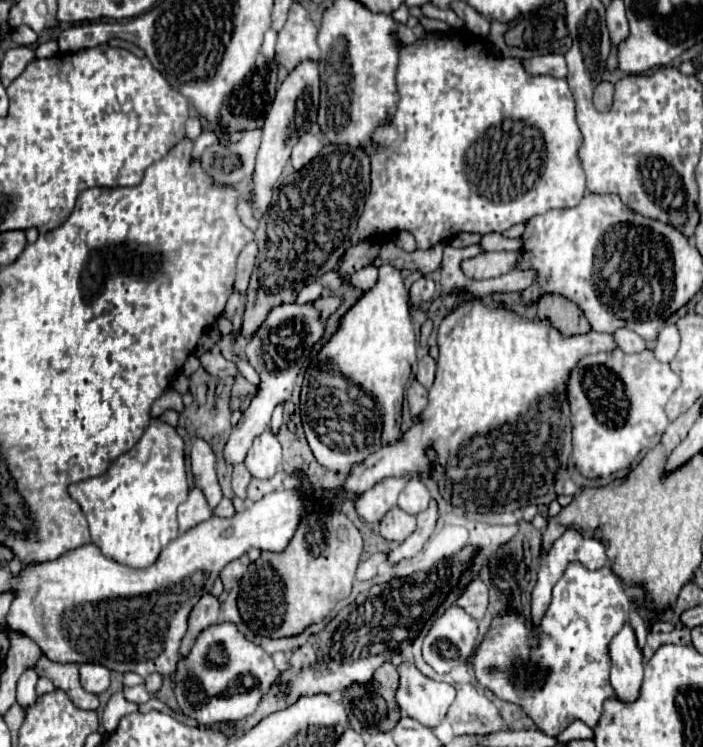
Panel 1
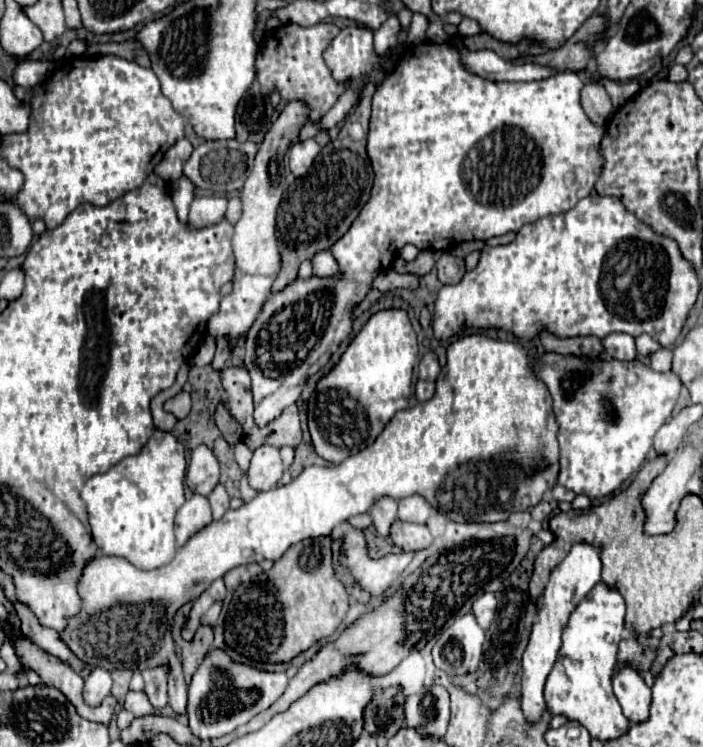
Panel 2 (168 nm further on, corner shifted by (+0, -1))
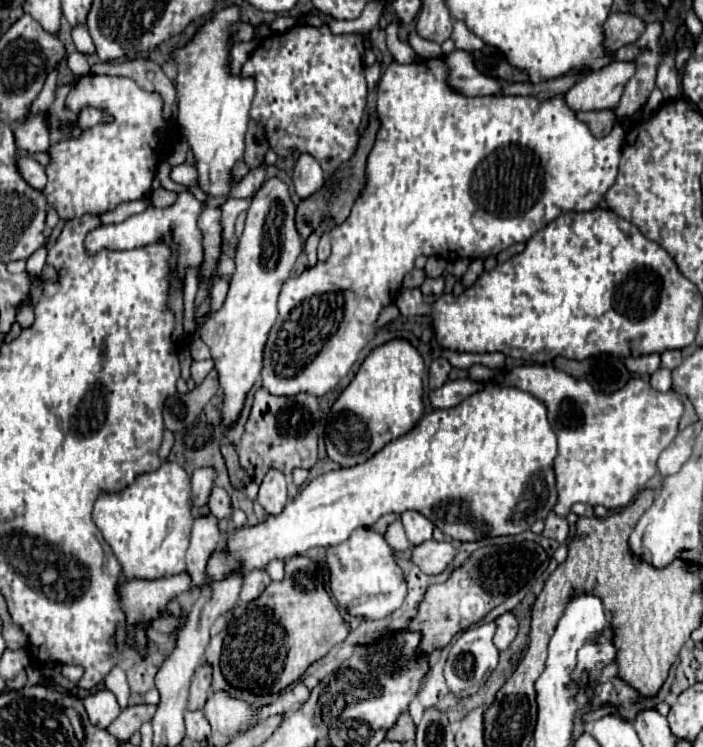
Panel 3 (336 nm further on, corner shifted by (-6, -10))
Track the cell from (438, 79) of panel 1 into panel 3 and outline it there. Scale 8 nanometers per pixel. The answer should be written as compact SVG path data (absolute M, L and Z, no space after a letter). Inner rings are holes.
M442 57L436 59L424 59L420 63L410 65L398 65L396 61L386 69L386 73L380 79L378 85L378 119L380 129L376 135L376 143L372 147L372 153L368 157L368 183L366 191L358 197L358 203L354 205L354 211L348 215L348 219L334 227L330 231L332 237L332 255L326 263L318 263L316 267L304 271L296 279L288 279L282 285L280 297L278 297L278 319L274 327L270 329L266 347L264 347L264 361L262 361L262 387L272 395L284 395L284 397L296 397L300 393L308 393L314 397L322 397L330 389L336 387L336 383L346 377L352 363L356 361L358 353L364 349L364 345L374 335L374 321L378 313L394 303L394 295L402 287L402 279L406 273L414 269L414 259L418 255L436 255L446 261L462 259L462 257L480 257L486 259L488 255L498 255L502 249L528 241L536 231L544 229L550 221L554 221L558 215L568 211L592 211L598 207L598 203L604 199L606 191L614 185L618 175L618 161L622 153L622 141L624 141L624 129L616 125L606 137L594 137L586 123L582 123L576 113L568 107L564 95L556 95L552 99L536 99L536 97L522 97L522 95L492 95L492 97L468 97L456 91L448 85L448 67Z

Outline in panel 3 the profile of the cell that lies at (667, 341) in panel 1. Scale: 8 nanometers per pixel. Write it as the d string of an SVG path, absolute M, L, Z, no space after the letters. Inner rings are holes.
M660 367L656 373L652 373L650 377L650 385L658 391L668 391L672 387L672 371Z

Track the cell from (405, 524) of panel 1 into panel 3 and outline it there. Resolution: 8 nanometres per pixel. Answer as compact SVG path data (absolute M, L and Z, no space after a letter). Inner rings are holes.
M426 541L412 547L412 561L428 575L442 573L454 555L456 547L448 541Z

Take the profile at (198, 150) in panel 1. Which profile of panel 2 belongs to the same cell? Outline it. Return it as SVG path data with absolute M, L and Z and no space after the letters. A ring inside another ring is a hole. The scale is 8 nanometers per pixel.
M182 176L172 188L172 200L176 206L176 214L178 214L180 222L184 222L184 224L188 222L188 208L190 208L192 198L194 198L194 184Z

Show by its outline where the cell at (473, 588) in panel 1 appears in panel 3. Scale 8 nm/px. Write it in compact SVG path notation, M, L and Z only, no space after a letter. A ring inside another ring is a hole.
M502 613L502 615L498 615L498 617L496 617L494 645L496 645L498 649L506 649L506 647L512 643L516 631L518 631L518 621L516 621L516 617L514 617L512 613Z

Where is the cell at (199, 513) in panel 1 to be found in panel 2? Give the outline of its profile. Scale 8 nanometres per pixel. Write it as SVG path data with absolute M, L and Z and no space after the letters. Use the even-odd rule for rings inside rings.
M194 494L190 500L184 502L184 506L176 514L176 542L178 546L184 546L190 536L194 536L198 530L208 526L212 522L210 504L204 496Z

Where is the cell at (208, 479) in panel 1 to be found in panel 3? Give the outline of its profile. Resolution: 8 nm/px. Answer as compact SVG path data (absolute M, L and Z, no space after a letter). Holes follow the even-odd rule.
M200 467L192 473L192 503L194 507L202 507L208 503L216 479L214 467Z

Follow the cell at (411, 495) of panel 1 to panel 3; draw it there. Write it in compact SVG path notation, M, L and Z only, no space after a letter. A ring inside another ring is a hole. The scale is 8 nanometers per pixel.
M404 511L402 513L402 523L404 523L404 529L406 529L408 541L412 545L424 543L428 539L434 539L434 541L442 541L444 539L444 533L430 519L426 519L418 511Z

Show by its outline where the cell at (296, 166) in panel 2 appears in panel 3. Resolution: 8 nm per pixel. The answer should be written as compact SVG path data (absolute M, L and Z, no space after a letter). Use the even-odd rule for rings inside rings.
M302 153L294 165L294 173L292 173L292 181L296 187L296 193L304 199L306 195L312 195L318 187L322 187L324 183L324 171L318 165L318 161L308 155Z

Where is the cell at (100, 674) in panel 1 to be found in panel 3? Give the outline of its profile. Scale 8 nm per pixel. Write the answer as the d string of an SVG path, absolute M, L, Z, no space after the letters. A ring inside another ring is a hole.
M108 689L86 695L82 699L82 705L86 707L86 713L88 713L90 721L96 727L102 727L102 729L106 729L120 713L120 705L116 701L116 695Z

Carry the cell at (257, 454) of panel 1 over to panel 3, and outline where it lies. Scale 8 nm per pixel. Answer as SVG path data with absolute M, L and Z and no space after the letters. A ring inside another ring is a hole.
M270 469L260 483L260 491L258 491L256 501L266 509L266 513L270 513L270 515L280 513L282 507L288 503L286 475L278 469Z

